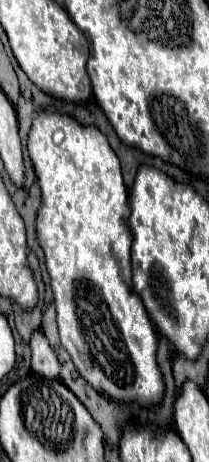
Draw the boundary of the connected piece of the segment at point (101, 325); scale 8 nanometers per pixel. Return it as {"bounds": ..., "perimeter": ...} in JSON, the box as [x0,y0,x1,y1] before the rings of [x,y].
{"bounds":[28,110,164,406],"perimeter":[[[50,110],[34,112],[28,150],[42,192],[36,234],[50,274],[62,346],[72,356],[82,378],[96,390],[122,402],[140,402],[142,406],[158,404],[164,394],[164,382],[156,364],[156,330],[142,306],[142,298],[132,290],[132,236],[126,228],[128,192],[122,182],[118,156],[96,126],[82,126],[74,118]]]}

